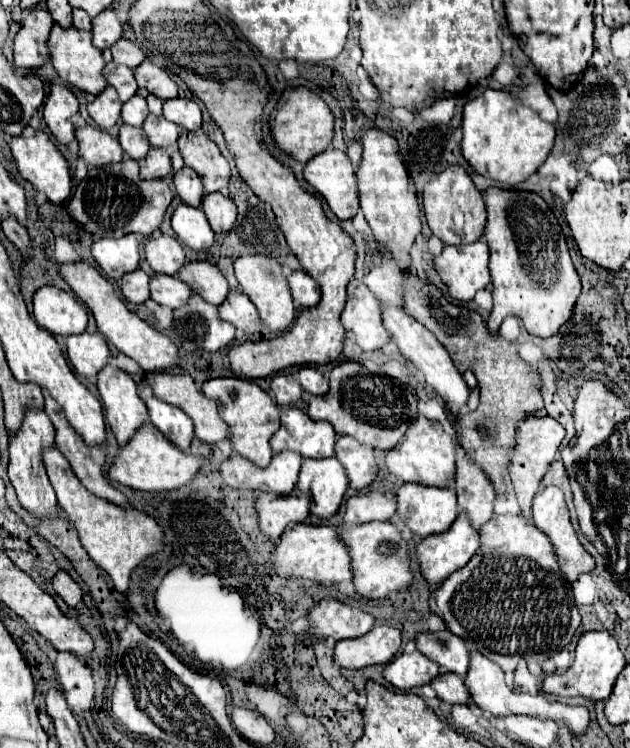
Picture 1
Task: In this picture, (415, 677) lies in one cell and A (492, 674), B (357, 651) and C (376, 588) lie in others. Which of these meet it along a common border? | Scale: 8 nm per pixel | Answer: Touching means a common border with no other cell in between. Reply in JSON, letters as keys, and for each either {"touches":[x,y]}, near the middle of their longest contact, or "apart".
{"A":"apart","B":{"touches":[393,658]},"C":"apart"}

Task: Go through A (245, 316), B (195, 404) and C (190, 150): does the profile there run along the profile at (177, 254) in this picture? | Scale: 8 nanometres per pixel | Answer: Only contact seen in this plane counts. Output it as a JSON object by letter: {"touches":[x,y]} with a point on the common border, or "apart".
{"A":"apart","B":"apart","C":"apart"}

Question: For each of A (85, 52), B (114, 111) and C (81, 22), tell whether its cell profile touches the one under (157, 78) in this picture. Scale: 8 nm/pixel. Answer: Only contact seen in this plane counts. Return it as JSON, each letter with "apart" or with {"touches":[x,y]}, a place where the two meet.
{"A":"apart","B":"apart","C":"apart"}

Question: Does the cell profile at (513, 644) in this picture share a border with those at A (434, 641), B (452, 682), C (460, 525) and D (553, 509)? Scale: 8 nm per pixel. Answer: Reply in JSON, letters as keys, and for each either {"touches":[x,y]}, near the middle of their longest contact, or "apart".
{"A":{"touches":[460,637]},"B":"apart","C":{"touches":[467,561]},"D":{"touches":[552,549]}}

